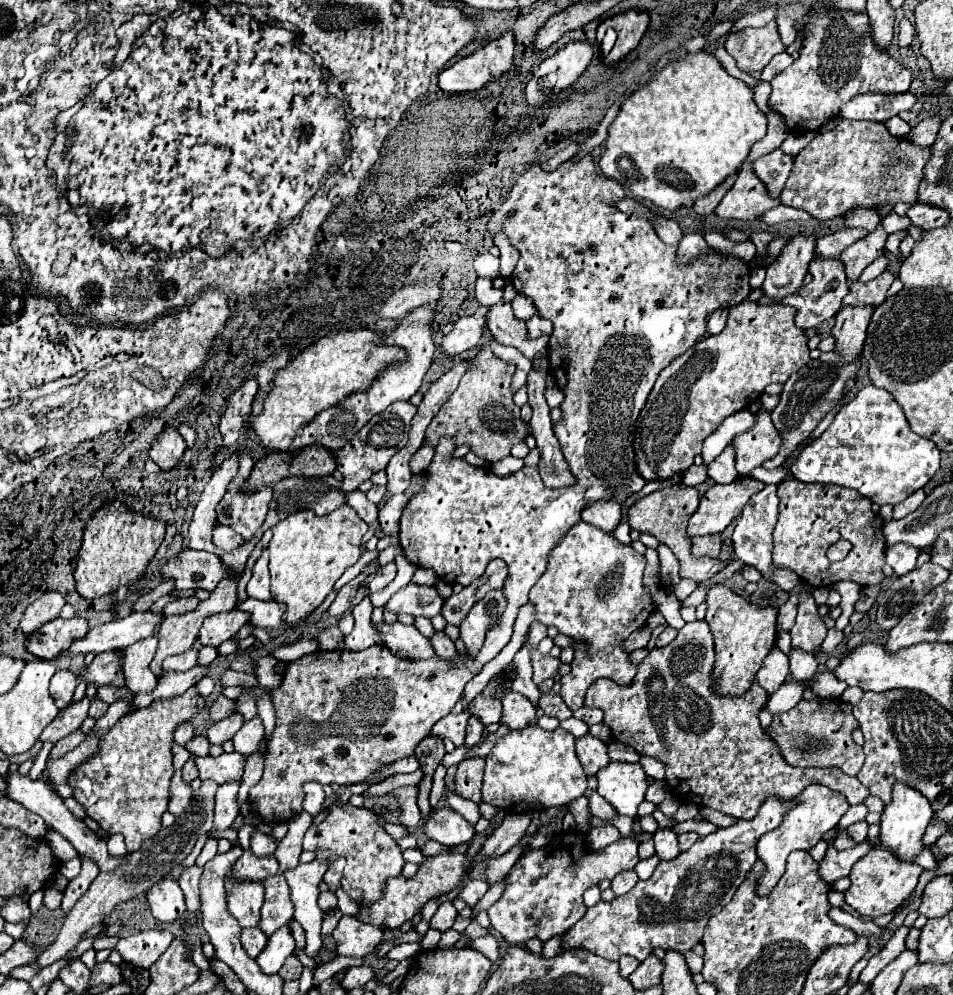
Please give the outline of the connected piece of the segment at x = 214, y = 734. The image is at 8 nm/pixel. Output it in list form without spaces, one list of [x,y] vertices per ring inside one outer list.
[[[230,714],[228,718],[222,718],[218,722],[214,722],[208,732],[206,738],[210,744],[224,744],[226,740],[232,740],[232,736],[242,728],[244,720],[238,714]]]

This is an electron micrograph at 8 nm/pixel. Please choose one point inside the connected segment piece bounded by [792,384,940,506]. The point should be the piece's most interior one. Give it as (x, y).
(869, 447)

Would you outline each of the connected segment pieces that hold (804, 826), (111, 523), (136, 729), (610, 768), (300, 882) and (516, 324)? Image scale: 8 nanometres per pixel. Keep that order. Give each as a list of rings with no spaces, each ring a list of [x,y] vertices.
[[[818,784],[808,786],[802,794],[798,794],[798,798],[802,800],[802,804],[794,806],[776,830],[764,834],[756,844],[756,856],[764,864],[764,874],[756,880],[758,896],[768,896],[772,892],[772,888],[776,886],[776,882],[782,878],[782,874],[786,870],[786,858],[790,852],[812,848],[822,838],[822,834],[832,830],[848,810],[846,798],[840,792],[834,792],[834,790],[830,790],[826,786],[818,786]]]
[[[120,500],[106,502],[84,524],[84,538],[74,568],[76,592],[82,598],[100,598],[142,578],[148,562],[162,544],[164,528],[162,520],[134,514]]]
[[[188,688],[184,694],[168,698],[168,700],[154,700],[148,708],[132,710],[126,716],[122,716],[98,742],[98,752],[82,762],[74,772],[68,776],[68,786],[74,790],[74,798],[84,806],[86,816],[98,822],[98,826],[108,834],[122,834],[126,838],[128,852],[134,852],[134,848],[142,846],[142,840],[148,840],[158,832],[160,818],[166,812],[168,804],[168,786],[170,778],[174,774],[172,768],[172,732],[182,720],[190,720],[200,708],[204,706],[204,700],[196,694],[196,688]]]
[[[610,762],[598,774],[598,794],[604,796],[618,814],[636,816],[636,808],[644,800],[648,776],[640,764]]]
[[[314,860],[310,864],[298,864],[292,872],[288,870],[286,872],[286,880],[288,880],[288,886],[290,886],[290,900],[294,904],[294,920],[300,922],[300,926],[304,928],[306,932],[306,954],[308,956],[314,956],[316,952],[322,950],[322,938],[320,938],[320,924],[322,924],[322,910],[318,908],[318,894],[320,894],[320,882],[322,882],[322,876],[326,872],[328,864],[326,862],[320,862],[320,860]]]
[[[500,300],[498,304],[488,308],[486,326],[492,332],[496,342],[518,348],[530,360],[534,358],[536,352],[544,352],[546,350],[548,336],[540,336],[536,340],[528,340],[526,338],[526,324],[522,320],[514,318],[512,306],[506,300]]]

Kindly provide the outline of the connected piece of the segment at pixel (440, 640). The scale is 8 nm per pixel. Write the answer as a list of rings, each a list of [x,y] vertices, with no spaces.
[[[434,632],[430,636],[430,644],[434,648],[434,652],[442,658],[442,660],[452,660],[456,656],[456,646],[454,642],[444,634],[444,632]]]

